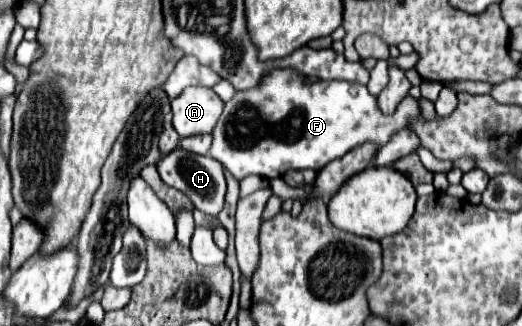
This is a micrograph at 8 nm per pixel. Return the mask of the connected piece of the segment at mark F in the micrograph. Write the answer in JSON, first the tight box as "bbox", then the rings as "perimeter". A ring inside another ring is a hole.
{"bbox":[208,69,420,181],"perimeter":[[[272,69],[272,71],[268,71],[268,73],[262,77],[262,81],[260,81],[254,89],[236,91],[236,95],[224,105],[224,111],[222,111],[222,115],[220,115],[220,119],[218,119],[216,127],[214,127],[214,131],[212,131],[212,145],[210,145],[210,151],[208,151],[210,157],[214,157],[216,161],[220,161],[238,181],[242,181],[246,175],[260,175],[260,177],[266,177],[266,179],[274,179],[274,177],[282,177],[282,175],[284,175],[286,171],[290,171],[290,169],[314,169],[314,171],[320,171],[324,165],[328,165],[330,161],[334,161],[334,159],[338,159],[338,157],[342,157],[342,155],[346,155],[350,149],[354,149],[356,145],[360,145],[360,143],[364,143],[364,141],[372,141],[372,143],[378,143],[378,145],[388,143],[388,139],[390,139],[394,133],[406,129],[406,127],[410,125],[410,121],[414,121],[416,117],[420,117],[420,105],[418,105],[418,99],[414,99],[414,97],[404,97],[404,99],[400,101],[398,109],[396,109],[392,115],[384,115],[384,113],[378,109],[378,105],[376,105],[376,97],[370,95],[368,89],[366,89],[364,85],[360,85],[360,83],[348,83],[348,81],[318,81],[318,83],[306,83],[306,81],[308,81],[306,75],[302,75],[302,73],[296,71],[296,69]]]}

